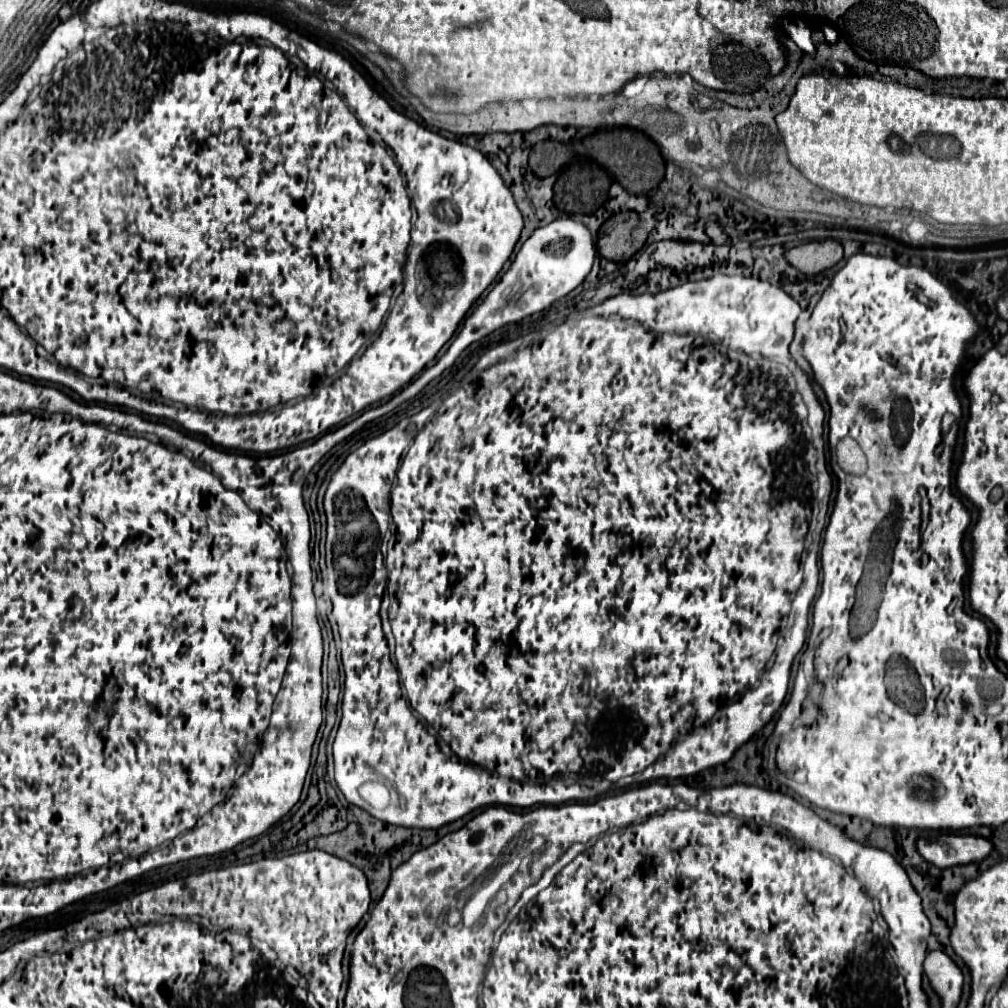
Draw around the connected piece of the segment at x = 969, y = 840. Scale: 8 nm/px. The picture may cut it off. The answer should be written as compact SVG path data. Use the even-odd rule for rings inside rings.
M939 835L919 839L917 849L925 861L937 865L939 869L949 869L987 859L993 851L993 843L977 835Z

